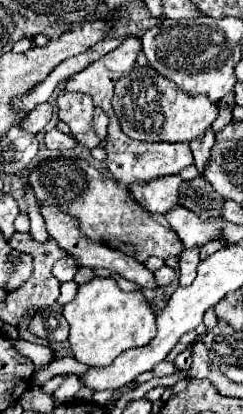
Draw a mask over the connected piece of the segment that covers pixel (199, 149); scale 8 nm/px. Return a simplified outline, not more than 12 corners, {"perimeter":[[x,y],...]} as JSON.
{"perimeter":[[207,131],[203,139],[191,143],[195,167],[203,173],[211,147],[215,133]]}

